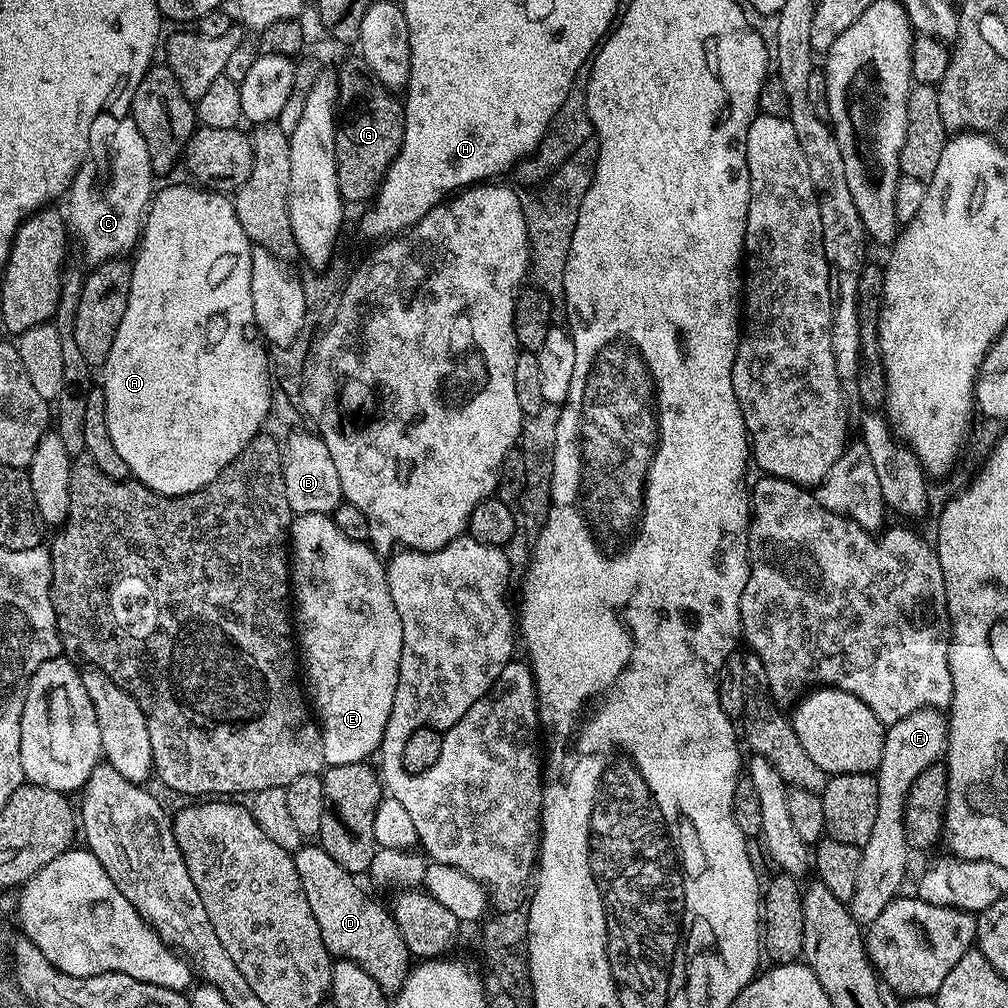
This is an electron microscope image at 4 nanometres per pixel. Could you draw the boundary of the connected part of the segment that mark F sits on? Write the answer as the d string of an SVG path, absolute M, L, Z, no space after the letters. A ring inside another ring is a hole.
M923 708L906 714L898 722L887 725L880 766L874 775L878 782L878 818L874 818L874 830L860 848L858 882L854 886L854 898L850 911L856 923L867 926L886 910L891 900L901 895L904 875L908 872L910 849L904 829L904 803L910 786L931 764L937 763L948 750L948 717L941 709Z

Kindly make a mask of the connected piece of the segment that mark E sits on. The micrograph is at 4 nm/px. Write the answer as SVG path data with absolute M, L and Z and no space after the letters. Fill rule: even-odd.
M299 514L290 525L290 584L290 592L294 597L294 640L298 645L298 660L302 665L303 679L305 676L312 687L310 700L320 725L320 751L324 754L325 765L365 763L377 755L377 748L382 742L387 718L390 717L390 706L394 706L394 690L398 686L398 670L402 658L402 622L398 618L398 610L394 610L394 598L390 598L385 561L365 541L346 538L346 534L342 534L342 530L334 526L331 515Z

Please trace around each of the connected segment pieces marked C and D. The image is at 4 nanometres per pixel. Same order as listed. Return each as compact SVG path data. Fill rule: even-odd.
M105 110L98 118L94 118L90 126L88 156L66 193L66 201L68 200L66 219L71 235L75 243L76 240L80 243L85 258L92 266L101 264L104 260L123 257L137 247L144 226L144 217L148 215L148 206L154 195L150 150L146 150L146 138L142 138L142 130L138 130L131 115L124 114L124 117L120 117L111 116L110 113L111 111Z
M305 843L295 851L294 859L306 902L310 902L310 910L314 910L318 930L322 930L322 942L329 953L362 966L362 970L366 970L366 974L382 986L385 994L399 992L410 971L410 953L391 911L385 905L383 908L378 901L371 900L360 889L356 881L359 879L338 866L338 862L334 862L334 858L330 858L319 843Z

